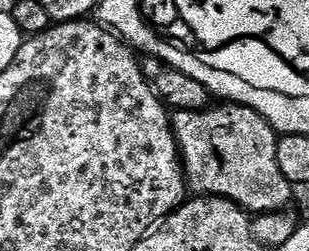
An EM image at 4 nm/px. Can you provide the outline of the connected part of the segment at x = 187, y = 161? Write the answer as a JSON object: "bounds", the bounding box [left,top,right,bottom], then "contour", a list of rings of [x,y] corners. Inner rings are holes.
{"bounds":[171,105,293,215],"contour":[[[217,105],[195,111],[181,109],[171,119],[190,192],[204,197],[224,197],[251,215],[286,210],[293,187],[281,175],[281,166],[277,164],[279,137],[275,128],[260,113],[244,105]]]}

